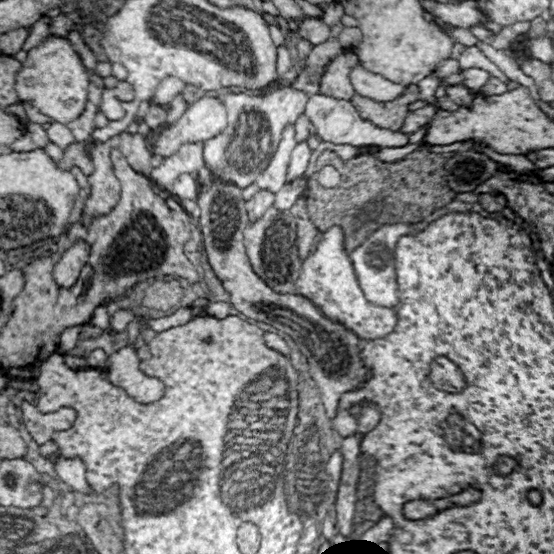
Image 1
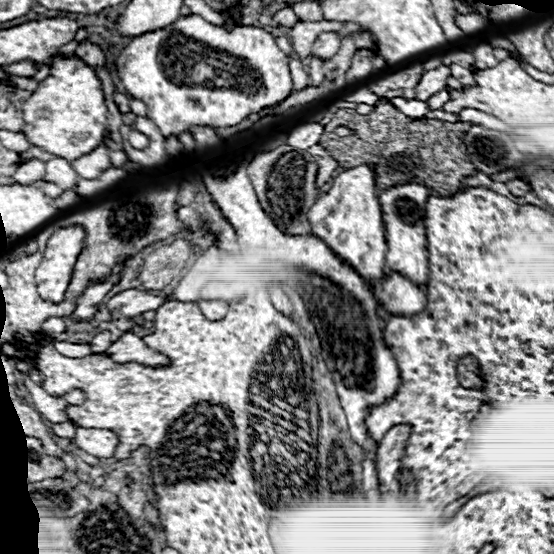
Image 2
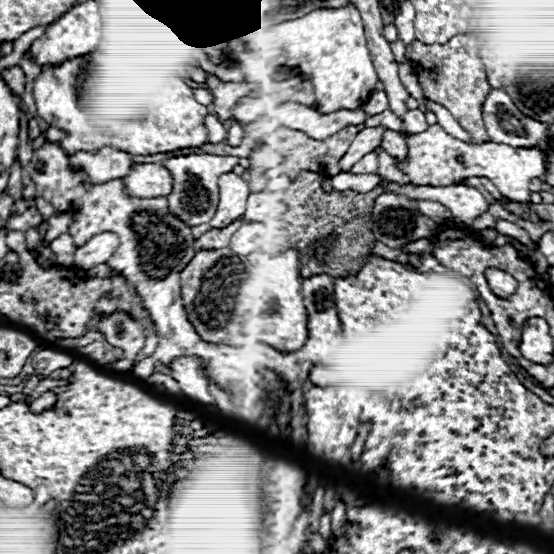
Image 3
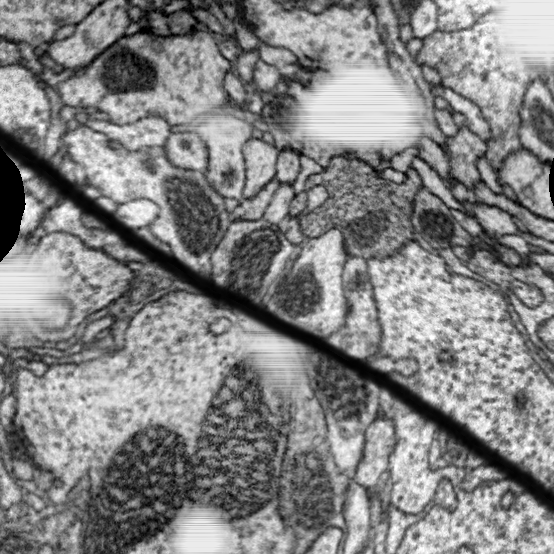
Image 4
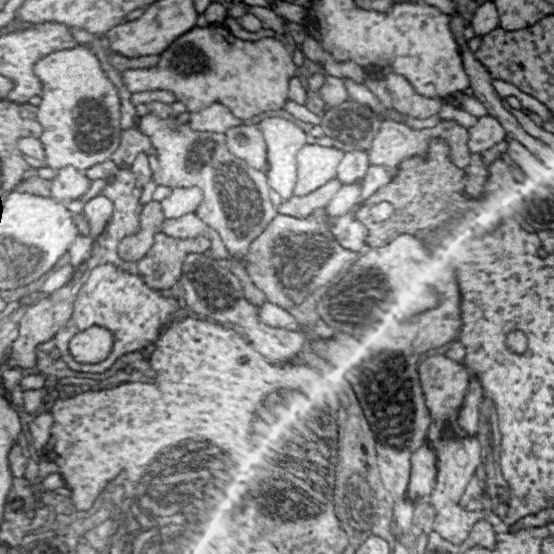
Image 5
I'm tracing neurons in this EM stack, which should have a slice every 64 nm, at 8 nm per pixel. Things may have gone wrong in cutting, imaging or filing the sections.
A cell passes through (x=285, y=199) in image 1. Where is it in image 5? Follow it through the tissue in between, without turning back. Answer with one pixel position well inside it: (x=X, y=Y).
(x=347, y=198)

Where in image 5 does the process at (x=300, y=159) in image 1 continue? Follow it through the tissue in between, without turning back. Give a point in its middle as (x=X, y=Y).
(x=354, y=166)

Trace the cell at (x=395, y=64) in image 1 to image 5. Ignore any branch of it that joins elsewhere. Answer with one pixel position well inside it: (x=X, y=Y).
(x=412, y=39)

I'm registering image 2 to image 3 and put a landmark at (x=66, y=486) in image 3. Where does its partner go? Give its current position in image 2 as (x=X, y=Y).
(x=152, y=428)

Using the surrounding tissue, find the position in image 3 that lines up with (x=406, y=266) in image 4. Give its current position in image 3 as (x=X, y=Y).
(x=371, y=276)

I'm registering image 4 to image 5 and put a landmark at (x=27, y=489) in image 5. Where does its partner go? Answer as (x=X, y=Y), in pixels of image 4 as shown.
(x=0, y=479)

